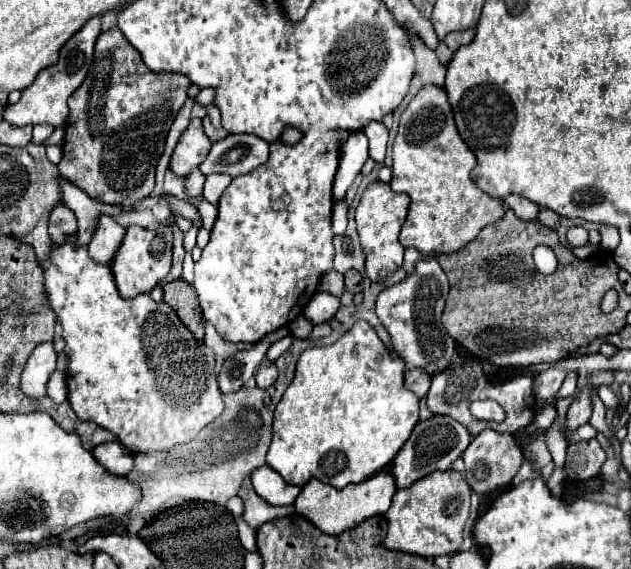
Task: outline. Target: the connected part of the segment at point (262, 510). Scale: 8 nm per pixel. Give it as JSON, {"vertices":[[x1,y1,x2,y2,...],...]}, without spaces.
{"vertices":[[245,481,243,487,239,489,239,497,243,499,244,503,243,518,254,528,258,528,262,524,276,518,286,517,295,513,294,505,279,507,265,503,265,501,255,493,249,481]]}

